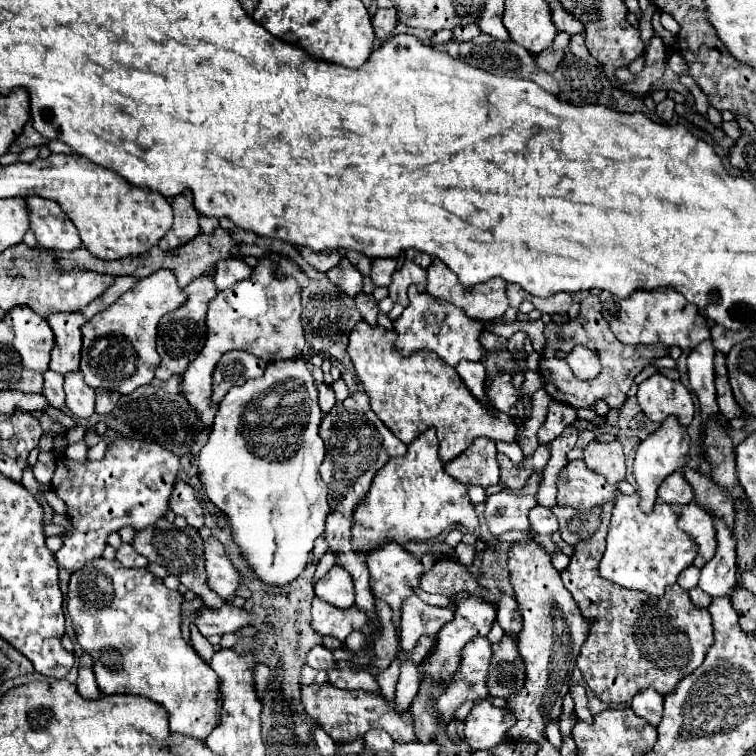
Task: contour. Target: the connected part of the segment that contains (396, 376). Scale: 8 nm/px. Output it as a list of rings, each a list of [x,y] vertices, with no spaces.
[[[360,321],[350,333],[348,353],[374,413],[402,443],[408,445],[428,427],[434,427],[440,441],[440,459],[442,463],[450,463],[466,451],[478,435],[486,435],[494,441],[516,441],[518,423],[514,423],[510,415],[500,411],[492,415],[486,411],[464,387],[456,369],[446,365],[434,351],[404,359],[394,349],[396,337],[396,331],[378,325],[370,327],[366,321]]]

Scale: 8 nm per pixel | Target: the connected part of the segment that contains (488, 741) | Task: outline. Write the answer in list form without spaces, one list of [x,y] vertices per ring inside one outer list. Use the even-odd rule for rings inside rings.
[[[478,699],[464,721],[464,737],[472,751],[490,751],[504,741],[504,735],[512,723],[514,717],[506,709],[490,705],[488,699]]]

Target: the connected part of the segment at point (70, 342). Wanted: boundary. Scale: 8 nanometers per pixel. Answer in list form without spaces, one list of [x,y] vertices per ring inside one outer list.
[[[82,313],[50,315],[48,325],[56,339],[56,345],[52,349],[52,361],[50,361],[52,371],[60,375],[78,371],[80,349],[82,349],[80,327],[84,327],[84,323],[86,323],[86,317]]]

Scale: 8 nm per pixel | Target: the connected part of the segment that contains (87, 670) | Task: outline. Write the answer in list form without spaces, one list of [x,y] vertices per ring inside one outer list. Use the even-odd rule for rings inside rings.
[[[86,661],[84,665],[78,667],[76,687],[78,687],[78,693],[80,693],[84,699],[98,699],[98,697],[100,697],[100,689],[98,689],[98,685],[96,685],[96,677],[94,677],[94,671],[92,671],[90,661]]]

